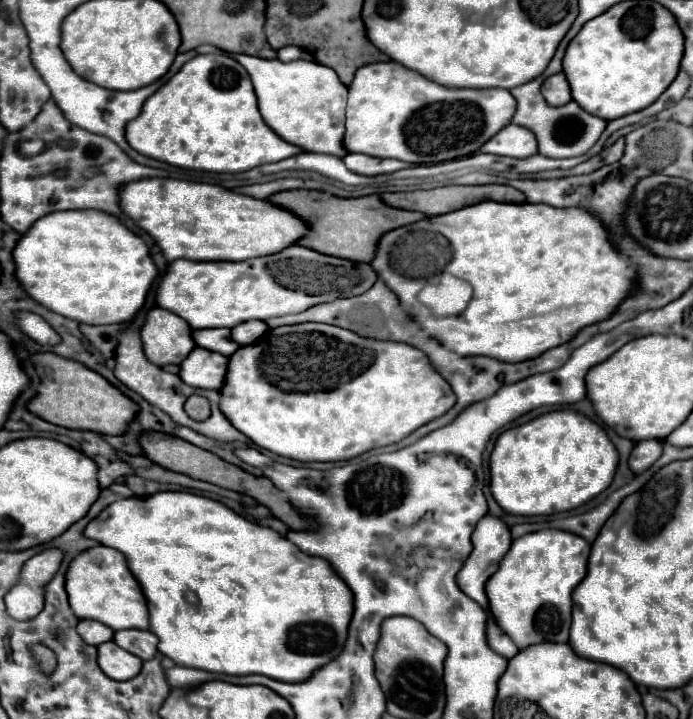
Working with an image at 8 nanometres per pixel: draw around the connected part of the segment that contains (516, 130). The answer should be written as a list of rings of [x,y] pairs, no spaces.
[[[510,123],[510,125],[506,125],[506,129],[496,133],[486,145],[482,145],[480,153],[492,153],[492,155],[522,159],[522,157],[530,157],[538,151],[536,151],[534,133]]]

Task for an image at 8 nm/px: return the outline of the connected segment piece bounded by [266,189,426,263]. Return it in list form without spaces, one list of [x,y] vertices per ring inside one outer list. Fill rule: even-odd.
[[[296,189],[296,191],[274,193],[266,201],[294,213],[296,217],[300,217],[308,225],[308,233],[296,241],[298,245],[310,247],[310,249],[324,253],[324,255],[350,259],[356,263],[372,261],[374,245],[378,243],[378,237],[382,233],[396,229],[396,227],[402,227],[402,225],[410,225],[410,223],[426,217],[424,213],[388,207],[380,201],[378,195],[368,195],[368,197],[358,197],[358,199],[340,199],[340,197],[332,197],[328,193],[322,193],[322,191]]]

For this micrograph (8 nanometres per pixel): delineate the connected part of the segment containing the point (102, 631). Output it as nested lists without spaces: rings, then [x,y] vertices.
[[[80,621],[78,623],[78,635],[88,643],[88,645],[100,645],[100,643],[106,643],[106,641],[112,641],[114,637],[114,631],[112,629],[106,629],[106,625],[98,623],[98,621]]]

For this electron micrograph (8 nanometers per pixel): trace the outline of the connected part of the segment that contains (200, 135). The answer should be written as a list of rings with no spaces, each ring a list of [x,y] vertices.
[[[196,55],[168,81],[164,83],[144,105],[142,113],[126,125],[126,141],[138,153],[170,163],[182,169],[210,171],[210,173],[242,173],[264,163],[276,163],[286,157],[300,153],[296,145],[282,141],[272,129],[264,123],[258,107],[252,81],[246,69],[228,55]]]

